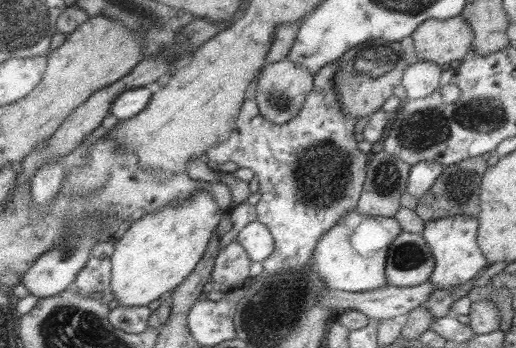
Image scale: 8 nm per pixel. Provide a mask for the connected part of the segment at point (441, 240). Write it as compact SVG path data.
M452 215L424 222L420 234L433 255L435 264L428 280L436 289L463 284L478 275L486 265L487 259L482 255L476 243L477 219L468 215Z

